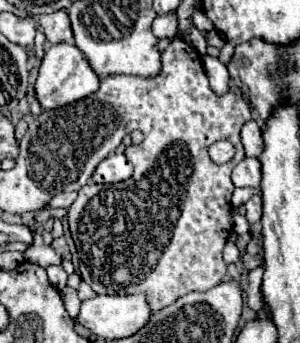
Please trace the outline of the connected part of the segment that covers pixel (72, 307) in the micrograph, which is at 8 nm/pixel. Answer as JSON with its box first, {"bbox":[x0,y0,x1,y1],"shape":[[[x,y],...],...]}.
{"bbox":[61,286,81,319],"shape":[[[66,286],[61,291],[61,295],[68,314],[74,319],[78,315],[81,305],[77,291],[74,288]]]}

